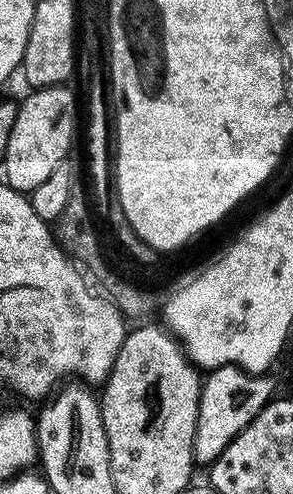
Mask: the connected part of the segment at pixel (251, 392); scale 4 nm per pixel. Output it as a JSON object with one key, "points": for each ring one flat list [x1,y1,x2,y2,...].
{"points":[[235,366,219,368,206,376,202,399,199,402,199,427,196,433,198,464,214,464,235,438,255,421,260,411,271,403,276,396,275,385,271,379,267,375,246,373]]}

